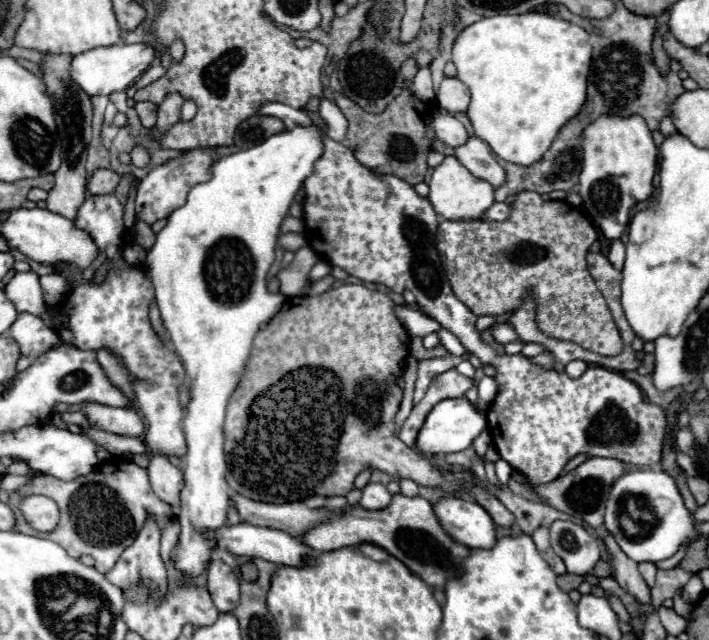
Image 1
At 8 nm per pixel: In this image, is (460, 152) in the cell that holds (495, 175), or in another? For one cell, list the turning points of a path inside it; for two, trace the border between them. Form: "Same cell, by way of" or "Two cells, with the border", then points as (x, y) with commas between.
Same cell, by way of (487, 174)

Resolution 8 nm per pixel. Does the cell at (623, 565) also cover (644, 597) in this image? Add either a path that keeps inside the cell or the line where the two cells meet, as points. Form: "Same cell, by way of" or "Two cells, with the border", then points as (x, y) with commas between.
Same cell, by way of (634, 579)

